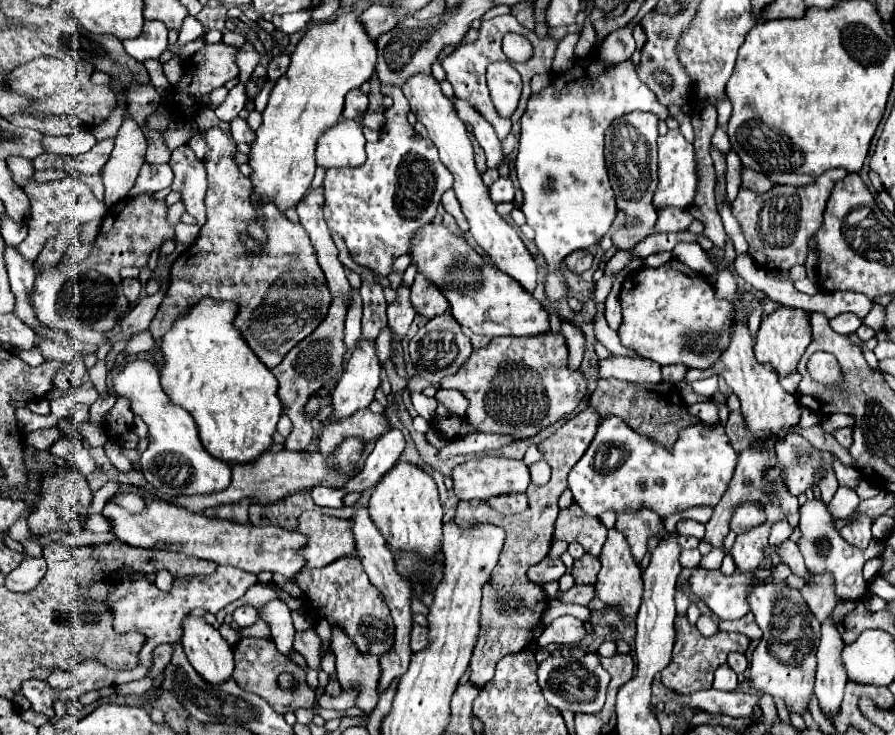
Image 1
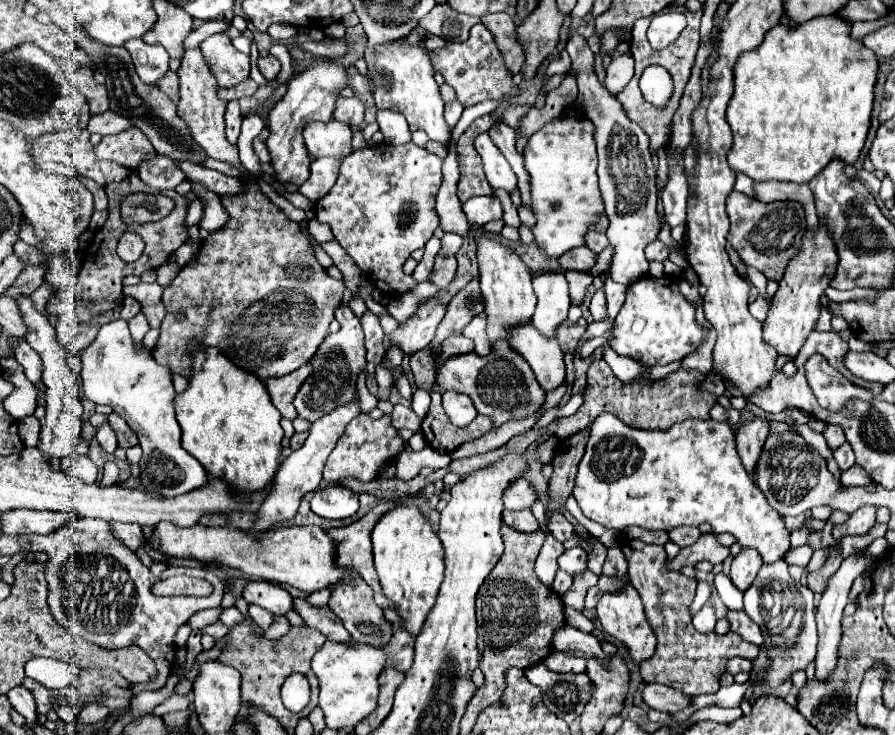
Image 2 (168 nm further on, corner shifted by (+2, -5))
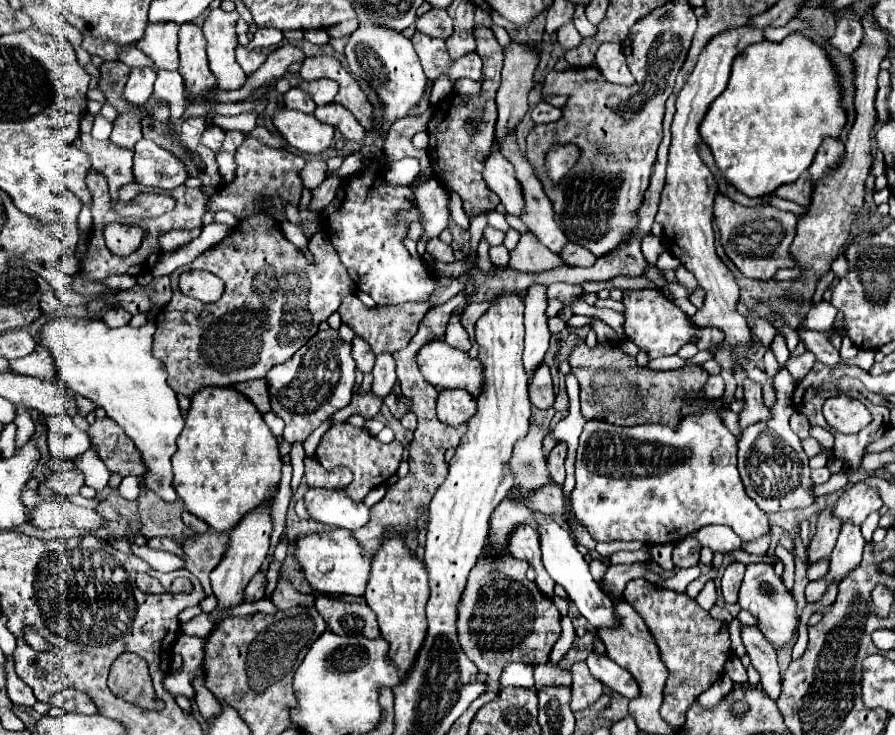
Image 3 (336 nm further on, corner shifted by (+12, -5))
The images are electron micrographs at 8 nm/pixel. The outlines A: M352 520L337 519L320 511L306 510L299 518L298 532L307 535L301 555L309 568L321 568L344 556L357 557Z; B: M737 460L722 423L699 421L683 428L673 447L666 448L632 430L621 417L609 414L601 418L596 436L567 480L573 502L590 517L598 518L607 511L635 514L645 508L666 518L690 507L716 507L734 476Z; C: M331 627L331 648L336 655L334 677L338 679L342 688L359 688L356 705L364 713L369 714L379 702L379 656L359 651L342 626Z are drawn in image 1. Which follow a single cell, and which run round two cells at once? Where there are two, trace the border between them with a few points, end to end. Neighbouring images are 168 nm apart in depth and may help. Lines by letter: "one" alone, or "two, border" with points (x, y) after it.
A: one
B: one
C: one

